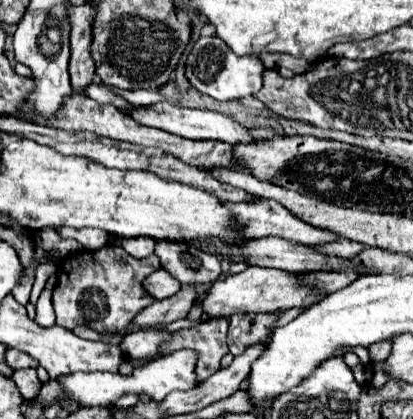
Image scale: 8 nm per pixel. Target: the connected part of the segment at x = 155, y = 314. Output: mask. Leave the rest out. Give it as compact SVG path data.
M182 285L182 289L176 295L162 301L154 301L150 307L138 313L134 323L156 327L172 323L176 319L184 319L192 309L194 299L196 299L196 285Z

